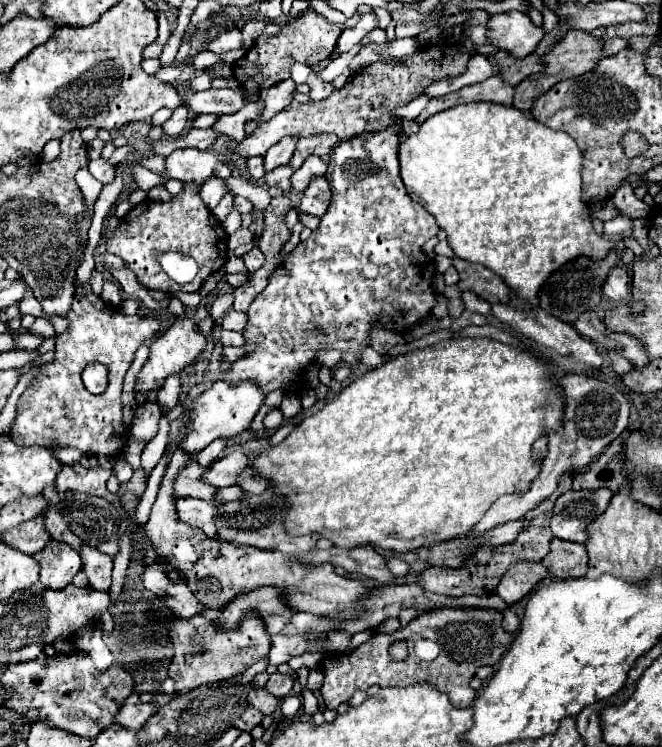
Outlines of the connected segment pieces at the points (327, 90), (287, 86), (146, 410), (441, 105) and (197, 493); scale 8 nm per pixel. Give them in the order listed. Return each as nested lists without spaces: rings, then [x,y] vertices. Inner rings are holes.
[[[315,72],[310,73],[306,83],[311,88],[310,97],[318,101],[328,98],[336,90],[331,82],[323,82]]]
[[[292,79],[280,81],[280,83],[272,85],[270,89],[262,89],[260,97],[264,99],[266,107],[264,107],[264,113],[256,120],[266,122],[272,119],[272,115],[276,115],[280,109],[284,109],[284,105],[288,105],[292,101],[294,89],[296,89],[296,83]]]
[[[144,403],[136,409],[136,415],[130,425],[130,433],[132,433],[134,441],[128,443],[126,453],[124,453],[124,459],[132,465],[132,469],[140,467],[142,449],[146,447],[146,443],[150,439],[154,439],[158,435],[158,421],[160,419],[162,419],[162,411],[156,403]]]
[[[492,75],[482,83],[474,83],[468,87],[462,87],[450,95],[432,99],[430,105],[420,113],[418,121],[422,123],[424,119],[436,115],[438,111],[450,109],[454,105],[460,103],[474,103],[474,101],[490,101],[490,103],[500,103],[500,105],[512,105],[512,97],[514,97],[514,87],[508,85],[506,81],[502,81],[500,75]]]
[[[192,461],[186,471],[178,473],[178,481],[176,481],[174,493],[178,493],[178,497],[192,495],[192,497],[200,497],[200,499],[214,499],[218,489],[212,487],[212,485],[206,485],[202,481],[204,473],[206,473],[206,469],[200,467],[196,461]]]

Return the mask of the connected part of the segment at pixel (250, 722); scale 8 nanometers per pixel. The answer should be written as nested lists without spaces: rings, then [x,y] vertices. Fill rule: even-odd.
[[[248,707],[248,709],[242,713],[242,717],[236,721],[236,727],[242,729],[242,731],[252,731],[252,727],[260,725],[262,719],[264,719],[264,715],[262,715],[258,709]]]

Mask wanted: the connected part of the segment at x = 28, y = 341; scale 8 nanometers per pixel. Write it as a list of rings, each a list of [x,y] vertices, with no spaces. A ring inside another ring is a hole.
[[[23,333],[15,339],[13,349],[18,350],[34,350],[37,349],[43,342],[41,337],[35,337],[33,334]]]

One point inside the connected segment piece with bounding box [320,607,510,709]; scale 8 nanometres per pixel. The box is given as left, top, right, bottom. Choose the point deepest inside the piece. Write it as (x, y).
(441, 642)

